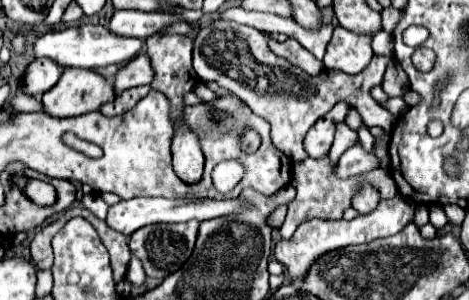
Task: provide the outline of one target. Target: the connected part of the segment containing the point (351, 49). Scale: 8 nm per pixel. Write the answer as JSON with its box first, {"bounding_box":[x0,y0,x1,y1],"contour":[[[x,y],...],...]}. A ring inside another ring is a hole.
{"bounding_box":[324,25,372,73],"contour":[[[340,25],[332,33],[324,55],[326,69],[338,69],[344,73],[360,73],[372,59],[372,35],[360,35]]]}

